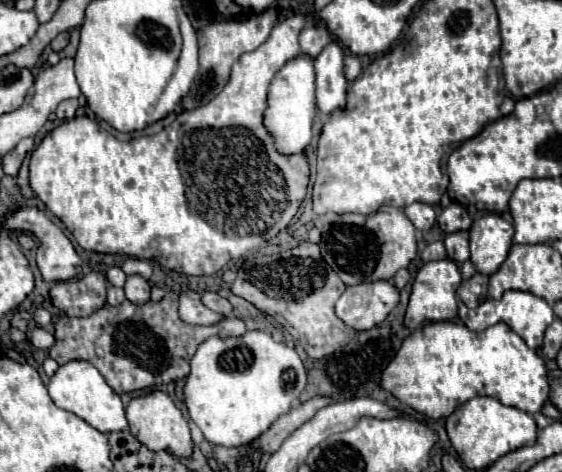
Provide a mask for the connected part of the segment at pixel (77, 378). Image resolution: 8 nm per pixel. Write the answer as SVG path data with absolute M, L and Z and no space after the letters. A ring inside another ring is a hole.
M68 361L68 363L60 365L58 371L50 377L48 393L60 409L66 409L66 411L78 415L80 419L84 419L86 423L90 423L94 429L98 429L102 433L124 431L128 427L122 399L106 385L104 377L90 361Z

